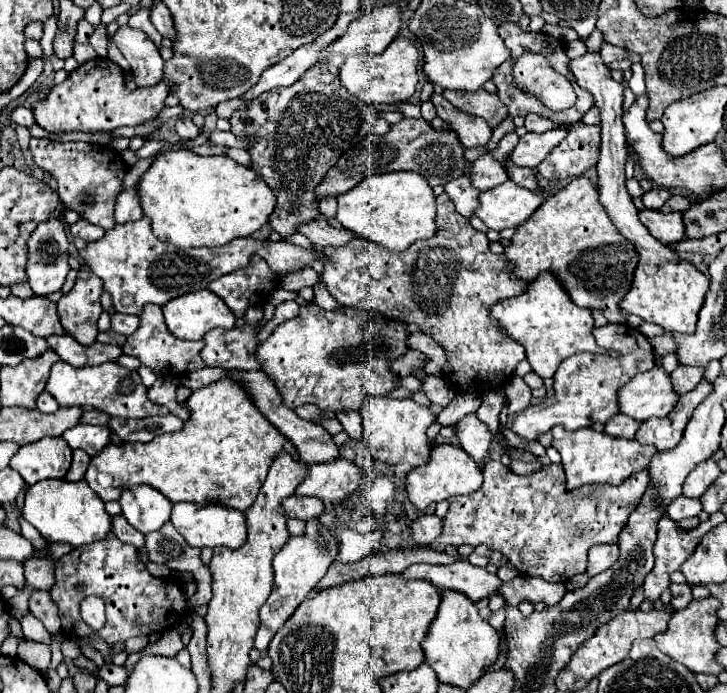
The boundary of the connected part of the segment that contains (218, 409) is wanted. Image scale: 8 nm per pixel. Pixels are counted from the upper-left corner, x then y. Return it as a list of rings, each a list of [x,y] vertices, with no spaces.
[[[223,378],[195,390],[185,406],[191,418],[185,422],[183,430],[161,434],[149,444],[111,444],[91,460],[85,480],[103,502],[118,501],[121,484],[123,488],[147,484],[157,488],[171,504],[217,502],[235,510],[247,510],[271,462],[281,452],[299,460],[295,446],[257,410],[251,394],[239,380]]]

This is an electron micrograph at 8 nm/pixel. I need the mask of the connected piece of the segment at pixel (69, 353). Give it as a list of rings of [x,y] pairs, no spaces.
[[[61,334],[61,336],[49,336],[47,338],[49,348],[53,348],[63,362],[71,366],[99,366],[105,362],[115,362],[123,348],[115,344],[101,344],[93,342],[93,346],[81,346],[73,336]]]

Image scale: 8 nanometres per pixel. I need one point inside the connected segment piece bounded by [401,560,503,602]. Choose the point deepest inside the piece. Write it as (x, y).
(476, 583)

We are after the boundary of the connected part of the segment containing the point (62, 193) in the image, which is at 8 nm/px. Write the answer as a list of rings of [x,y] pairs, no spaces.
[[[31,138],[29,150],[33,154],[35,166],[47,170],[57,180],[57,192],[65,208],[75,210],[77,214],[81,214],[81,218],[85,216],[85,220],[105,230],[111,230],[115,226],[113,206],[123,190],[123,178],[127,174],[127,164],[115,148],[99,144],[91,146],[87,142],[61,144],[47,138]]]

